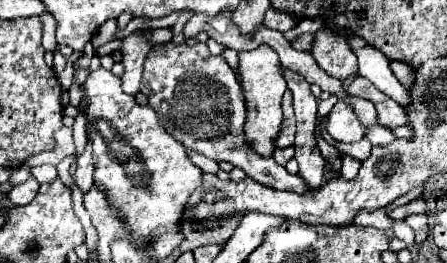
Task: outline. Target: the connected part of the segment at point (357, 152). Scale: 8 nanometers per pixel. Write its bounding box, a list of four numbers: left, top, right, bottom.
[321,116,371,160]

